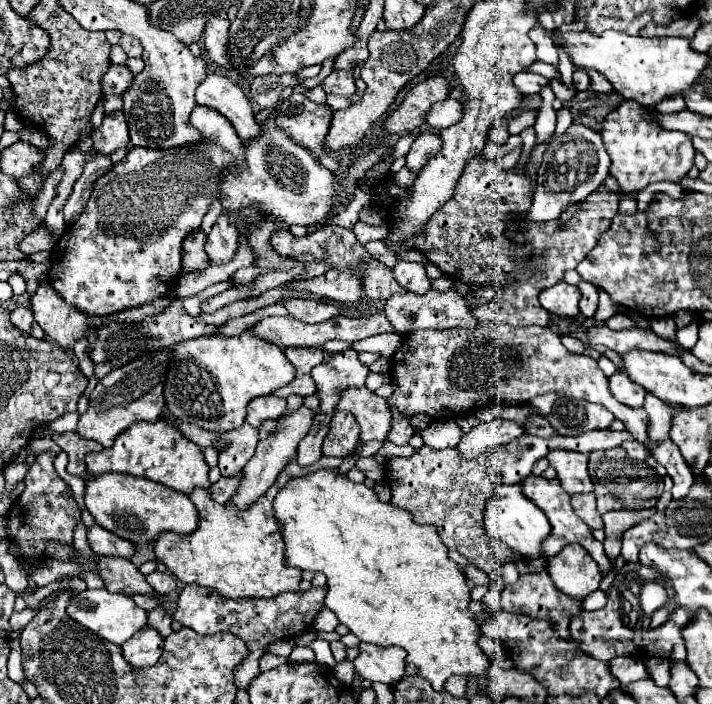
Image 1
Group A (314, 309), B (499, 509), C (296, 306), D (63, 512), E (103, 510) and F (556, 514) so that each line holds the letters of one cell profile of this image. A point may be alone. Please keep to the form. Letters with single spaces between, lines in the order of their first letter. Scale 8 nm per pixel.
A C
B
D
E
F

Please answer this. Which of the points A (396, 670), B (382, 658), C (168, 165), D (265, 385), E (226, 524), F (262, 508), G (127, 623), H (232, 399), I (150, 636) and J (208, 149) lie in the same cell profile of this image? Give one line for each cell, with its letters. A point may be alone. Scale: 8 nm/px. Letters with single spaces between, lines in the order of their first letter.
A B
C J
D H
E F
G
I

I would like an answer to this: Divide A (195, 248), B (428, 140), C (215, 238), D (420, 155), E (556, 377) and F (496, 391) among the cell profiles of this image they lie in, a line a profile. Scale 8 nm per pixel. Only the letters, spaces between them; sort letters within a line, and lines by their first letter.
A
B D
C
E F

